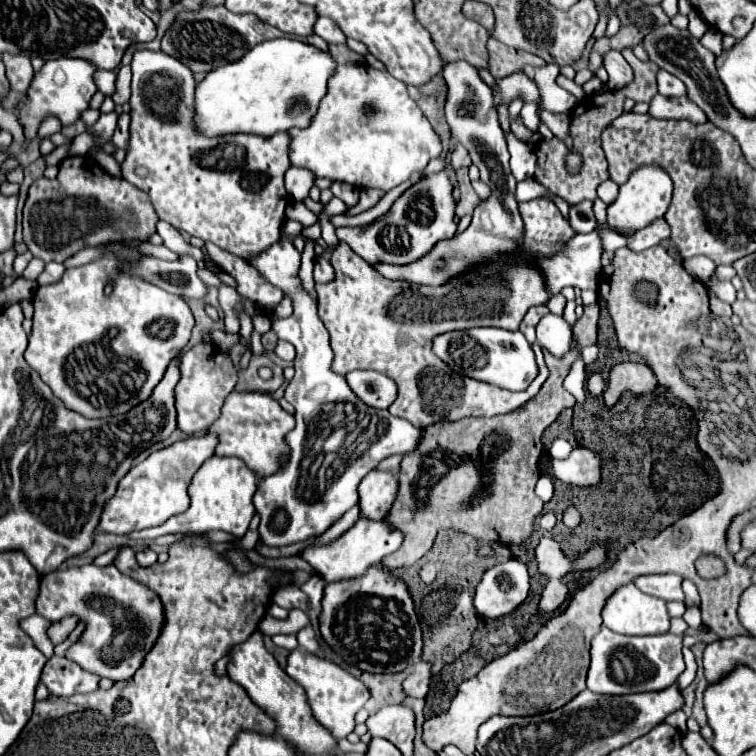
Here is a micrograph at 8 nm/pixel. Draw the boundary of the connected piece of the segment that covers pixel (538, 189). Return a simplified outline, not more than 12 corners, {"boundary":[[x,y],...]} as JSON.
{"boundary":[[531,177],[517,183],[520,203],[543,198],[550,191]]}

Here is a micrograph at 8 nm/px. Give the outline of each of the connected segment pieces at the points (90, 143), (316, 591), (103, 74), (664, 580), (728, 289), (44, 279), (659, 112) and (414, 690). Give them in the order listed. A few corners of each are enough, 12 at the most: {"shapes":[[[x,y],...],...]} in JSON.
{"shapes":[[[87,132],[74,137],[69,156],[84,156],[96,146]],[[314,575],[300,587],[309,608],[320,607],[326,585]],[[96,72],[96,86],[106,96],[116,90],[116,72]],[[676,574],[640,576],[634,584],[662,600],[684,600]],[[711,275],[712,288],[720,300],[732,304],[736,290],[728,281]],[[50,262],[37,278],[38,285],[57,282],[65,271],[63,264]],[[656,94],[650,102],[654,118],[708,122],[686,96]],[[416,662],[404,690],[412,698],[426,698],[432,664]]]}

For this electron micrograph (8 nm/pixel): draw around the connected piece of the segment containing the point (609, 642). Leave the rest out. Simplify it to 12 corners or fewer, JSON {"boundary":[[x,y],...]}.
{"boundary":[[676,634],[592,640],[588,690],[660,692],[684,672]]}

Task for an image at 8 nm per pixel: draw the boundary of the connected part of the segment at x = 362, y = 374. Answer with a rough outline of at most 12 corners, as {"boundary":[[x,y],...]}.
{"boundary":[[374,370],[346,374],[354,394],[372,408],[388,408],[398,386]]}

